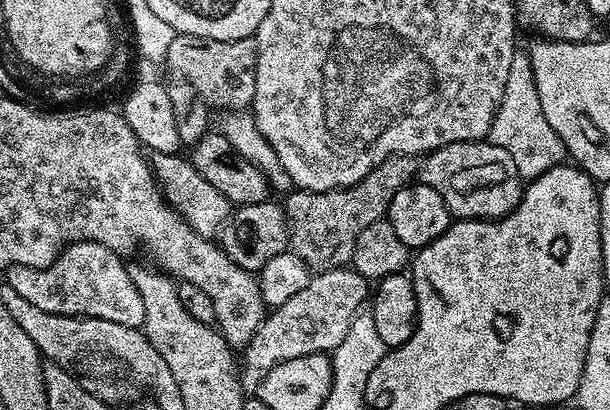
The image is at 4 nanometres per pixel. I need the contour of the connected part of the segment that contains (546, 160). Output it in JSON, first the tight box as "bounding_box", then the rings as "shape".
{"bounding_box":[488,52,568,180],"shape":[[[518,52],[514,60],[510,60],[506,92],[502,92],[502,100],[488,129],[488,138],[498,148],[506,148],[506,152],[510,152],[510,160],[514,160],[514,168],[518,168],[521,180],[537,178],[550,168],[565,165],[568,150],[558,132],[550,128],[550,120],[542,116],[542,100],[538,100],[538,84],[534,84],[534,68],[527,53]]]}

